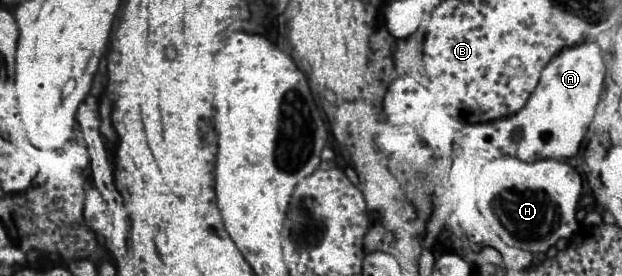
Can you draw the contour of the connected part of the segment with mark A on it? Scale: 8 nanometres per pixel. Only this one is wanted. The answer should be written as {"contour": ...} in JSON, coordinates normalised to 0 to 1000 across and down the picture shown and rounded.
{"contour":[[[960,156],[908,170],[870,257],[870,286],[847,380],[828,417],[777,446],[773,489],[786,489],[783,518],[789,518],[793,554],[802,540],[805,554],[825,562],[838,583],[860,583],[867,569],[915,576],[931,547],[941,475],[953,438],[969,301],[973,236]]]}

